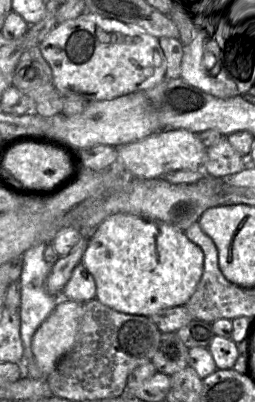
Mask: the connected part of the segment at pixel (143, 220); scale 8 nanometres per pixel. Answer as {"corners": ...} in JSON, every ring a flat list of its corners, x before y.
{"corners":[[118,213,97,227,82,262,95,279,95,299,122,313,152,316,188,302,203,274,204,253,177,227,140,215]]}

